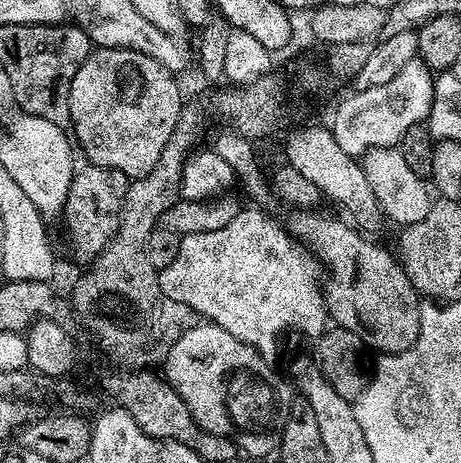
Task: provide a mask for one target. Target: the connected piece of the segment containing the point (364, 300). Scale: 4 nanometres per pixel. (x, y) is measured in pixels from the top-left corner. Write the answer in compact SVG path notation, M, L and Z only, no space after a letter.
M292 211L285 227L325 266L323 297L327 300L328 317L338 327L356 332L368 349L376 348L376 353L409 350L419 333L421 297L409 282L403 265L346 219L319 211Z

